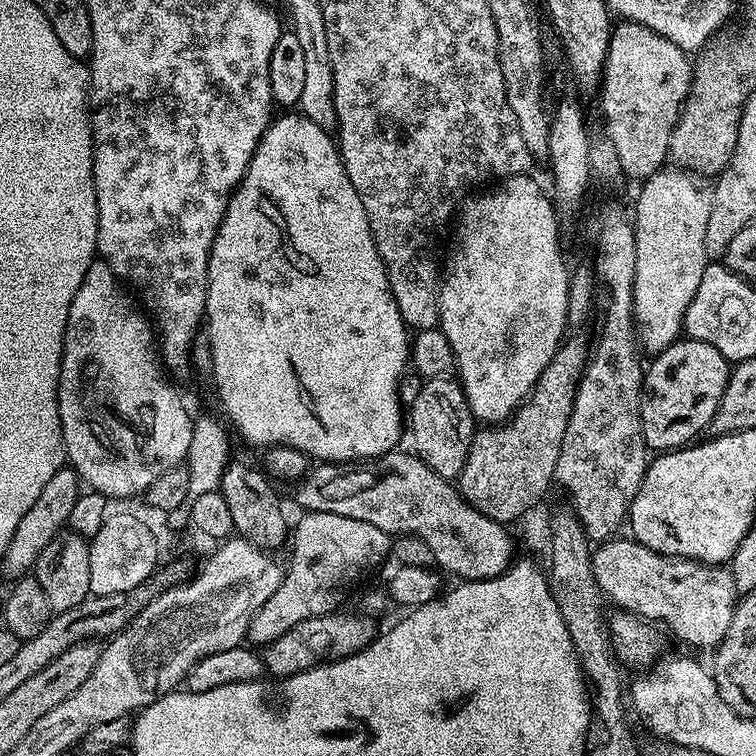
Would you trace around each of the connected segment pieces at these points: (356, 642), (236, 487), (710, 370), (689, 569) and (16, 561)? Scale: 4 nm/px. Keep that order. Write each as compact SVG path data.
M333 610L325 616L316 616L306 618L302 622L298 622L296 626L286 631L286 634L280 638L276 638L269 644L263 645L262 648L262 668L269 677L283 678L292 676L295 672L305 672L311 668L316 668L320 664L326 664L334 660L341 660L347 656L353 656L355 652L362 651L367 648L378 635L378 627L371 615L361 614L359 611L346 612L340 614L340 611Z
M229 463L222 474L218 491L226 498L226 506L230 506L235 531L241 537L250 538L259 548L277 550L276 548L283 546L284 539L285 544L289 539L290 520L288 524L283 510L280 509L280 500L272 489L273 481L259 467L257 468L251 468L248 464Z
M687 338L677 340L665 352L655 353L653 360L656 361L650 366L647 365L644 373L644 386L640 398L640 421L644 441L652 450L675 450L691 445L699 437L696 435L711 425L722 402L722 394L728 385L730 362L722 354L718 354L714 346Z
M609 538L599 545L600 549L592 552L592 569L594 570L594 578L598 582L601 593L605 597L608 596L616 603L617 609L631 612L633 616L645 621L651 622L653 625L661 626L665 624L678 639L684 644L689 644L692 648L708 648L707 650L715 650L722 642L722 638L726 634L726 630L730 630L730 618L734 614L738 603L738 593L734 586L734 578L731 571L727 567L717 566L714 564L701 564L699 560L681 560L677 556L663 556L654 550L650 550L646 546L642 546L635 538L627 538L628 540L620 540L621 538Z
M71 466L60 468L58 474L54 474L54 478L46 482L38 502L34 502L34 506L26 510L22 522L18 522L14 538L10 538L10 546L6 546L2 554L6 575L19 578L35 569L42 550L50 546L50 542L59 532L65 531L70 518L70 510L74 510L74 502L80 495L82 495L82 481Z

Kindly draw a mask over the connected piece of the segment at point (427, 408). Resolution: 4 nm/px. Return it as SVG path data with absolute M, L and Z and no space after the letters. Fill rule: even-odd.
M451 375L425 379L418 390L418 398L406 412L406 428L412 431L411 451L420 457L434 474L452 482L457 479L466 466L466 458L470 454L472 437L478 431L477 421L474 419L464 387L459 379Z

